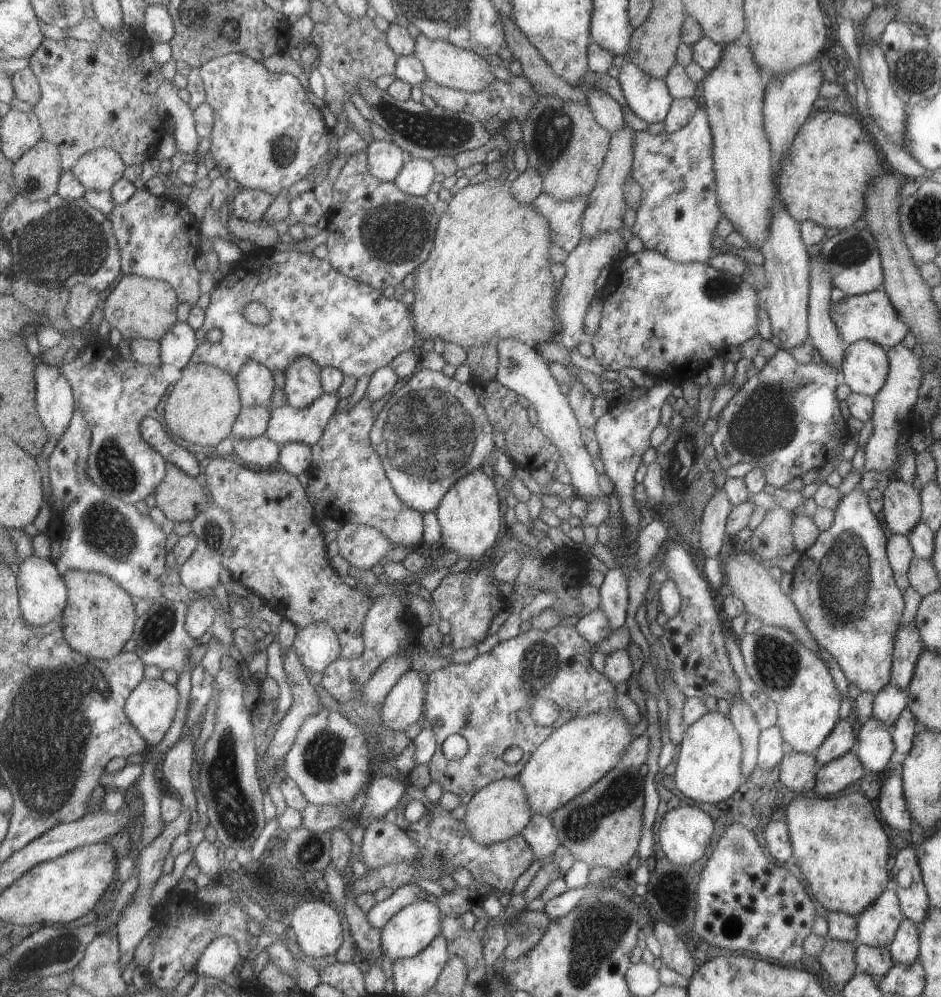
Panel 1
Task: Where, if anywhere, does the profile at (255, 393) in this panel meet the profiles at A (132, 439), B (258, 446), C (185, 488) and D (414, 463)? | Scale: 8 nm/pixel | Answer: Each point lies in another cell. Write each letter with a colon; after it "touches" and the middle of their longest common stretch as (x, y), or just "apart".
A: apart
B: apart
C: apart
D: apart

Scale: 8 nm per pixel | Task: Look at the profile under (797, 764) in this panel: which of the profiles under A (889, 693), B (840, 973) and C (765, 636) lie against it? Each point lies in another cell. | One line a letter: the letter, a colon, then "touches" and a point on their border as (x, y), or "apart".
A: apart
B: apart
C: touches (799, 751)

